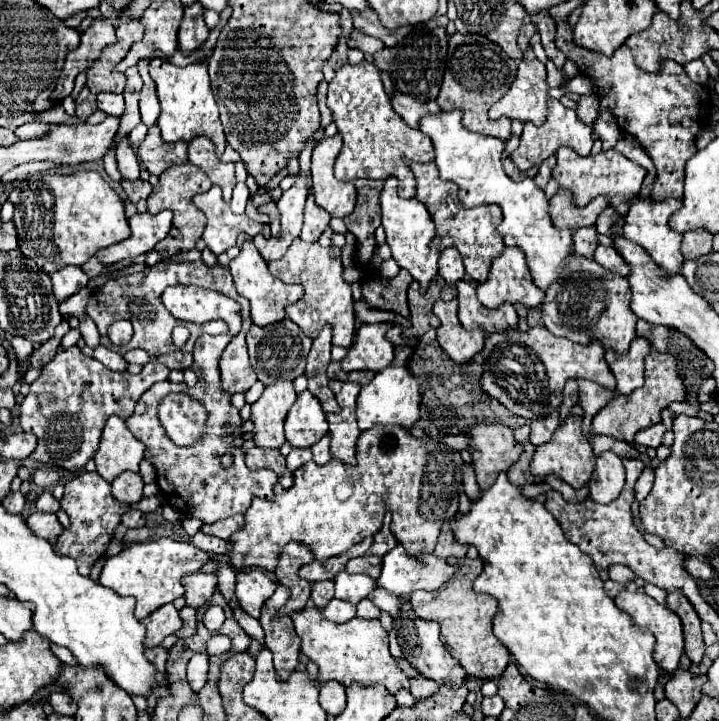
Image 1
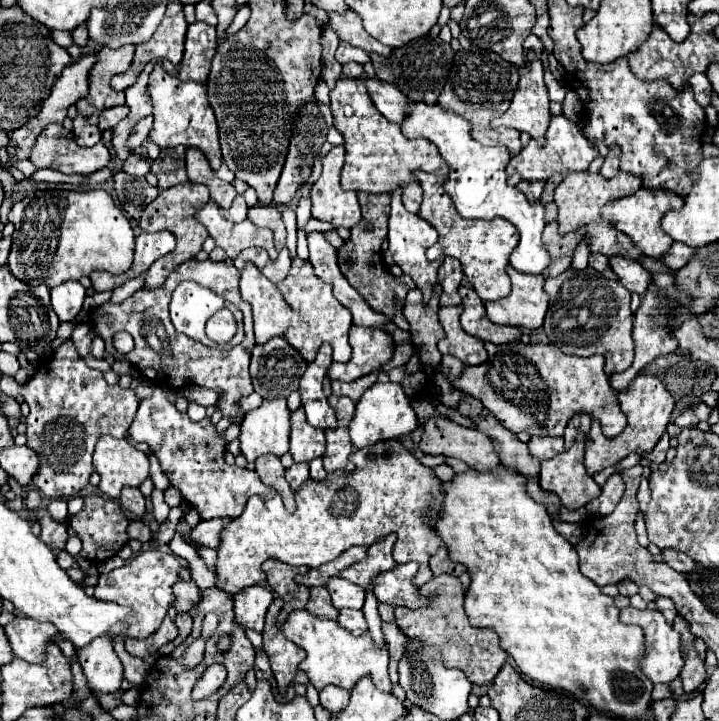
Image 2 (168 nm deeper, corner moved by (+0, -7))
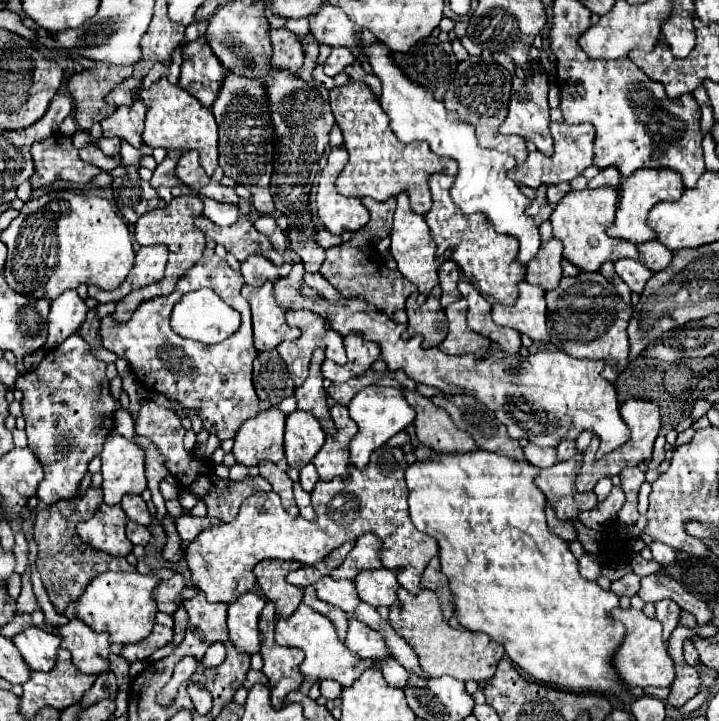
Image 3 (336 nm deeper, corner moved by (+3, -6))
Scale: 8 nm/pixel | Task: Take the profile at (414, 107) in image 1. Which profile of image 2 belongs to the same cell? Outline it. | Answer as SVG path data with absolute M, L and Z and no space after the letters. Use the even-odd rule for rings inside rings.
M365 79L367 91L375 103L375 107L379 109L379 113L383 117L387 117L387 121L401 125L407 119L407 113L411 111L411 107L415 105L413 101L409 101L395 85L381 81L381 79Z

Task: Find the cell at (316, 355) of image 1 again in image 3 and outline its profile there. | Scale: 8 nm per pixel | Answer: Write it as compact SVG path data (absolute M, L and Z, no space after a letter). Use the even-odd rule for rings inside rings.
M316 350L310 360L310 376L306 378L306 382L300 388L296 388L294 396L298 400L298 410L314 414L318 418L318 422L322 424L324 432L330 436L336 436L336 428L334 428L334 422L330 416L330 408L328 408L326 392L324 392L324 384L322 384L324 382L322 372L320 372L322 362L324 362L324 352Z

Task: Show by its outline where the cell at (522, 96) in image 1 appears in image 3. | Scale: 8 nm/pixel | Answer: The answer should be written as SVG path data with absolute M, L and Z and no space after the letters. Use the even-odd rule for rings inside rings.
M534 72L532 76L524 78L524 80L514 76L510 110L508 110L508 118L500 126L500 132L502 134L522 136L522 138L534 142L534 146L542 154L552 156L554 148L552 148L552 136L550 136L550 128L548 126L550 126L550 106L548 106L548 78L546 78L546 74L544 72Z

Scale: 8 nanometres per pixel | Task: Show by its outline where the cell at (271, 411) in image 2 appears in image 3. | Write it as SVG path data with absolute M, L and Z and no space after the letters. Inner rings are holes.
M278 408L260 412L258 418L246 420L234 438L234 458L238 464L256 466L262 460L278 462L284 458L284 420Z

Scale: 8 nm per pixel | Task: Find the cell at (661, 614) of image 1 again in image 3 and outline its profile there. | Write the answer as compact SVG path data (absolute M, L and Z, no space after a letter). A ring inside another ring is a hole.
M614 608L612 618L626 626L624 640L612 656L612 666L614 666L616 674L620 676L620 680L628 688L670 686L674 680L674 664L666 652L666 644L662 642L662 624L656 618L648 618L648 616L644 616L644 612L634 610L634 608L628 608L628 610Z

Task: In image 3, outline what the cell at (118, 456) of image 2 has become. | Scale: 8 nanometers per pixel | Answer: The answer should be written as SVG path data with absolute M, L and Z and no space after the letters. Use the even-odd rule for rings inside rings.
M112 432L102 450L102 476L106 504L120 504L124 494L142 494L146 490L142 448Z

